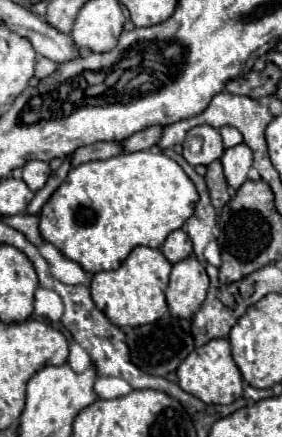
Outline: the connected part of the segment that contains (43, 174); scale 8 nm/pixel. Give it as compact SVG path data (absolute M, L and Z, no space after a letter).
M28 161L28 165L22 167L24 175L22 179L26 181L26 185L32 189L32 191L38 191L44 187L48 175L52 173L50 171L50 165L46 161Z

